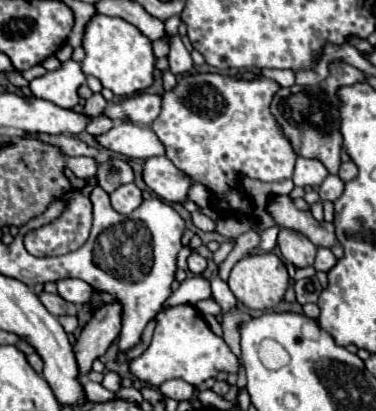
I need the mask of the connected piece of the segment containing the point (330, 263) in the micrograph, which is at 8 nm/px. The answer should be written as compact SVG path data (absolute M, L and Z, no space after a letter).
M320 247L314 259L314 269L316 271L330 271L336 265L336 257L328 247Z

